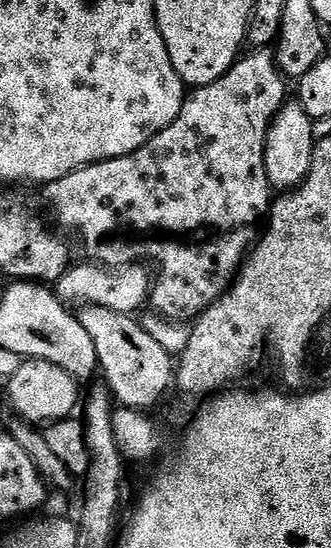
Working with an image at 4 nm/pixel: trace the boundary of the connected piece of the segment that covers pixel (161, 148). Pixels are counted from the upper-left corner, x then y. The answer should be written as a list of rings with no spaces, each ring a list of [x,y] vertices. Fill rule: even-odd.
[[[256,50],[250,55],[252,56],[243,55],[239,58],[216,82],[203,88],[193,89],[183,100],[182,109],[176,119],[167,128],[156,133],[147,144],[140,146],[140,150],[127,156],[105,160],[99,164],[89,164],[87,168],[76,170],[41,189],[43,198],[50,203],[50,208],[54,211],[55,221],[53,220],[53,223],[67,237],[75,236],[86,247],[85,259],[87,261],[97,261],[102,266],[138,266],[146,262],[142,260],[151,260],[152,263],[158,264],[158,276],[156,272],[152,280],[149,303],[154,304],[153,311],[157,315],[165,317],[169,321],[193,321],[201,316],[205,308],[212,306],[212,302],[216,302],[229,290],[234,279],[238,277],[238,271],[242,268],[242,263],[246,261],[250,249],[258,243],[260,229],[270,214],[272,189],[268,182],[268,174],[264,170],[264,150],[266,149],[268,130],[278,111],[288,102],[288,96],[286,96],[288,80],[278,69],[278,62],[273,51]]]

